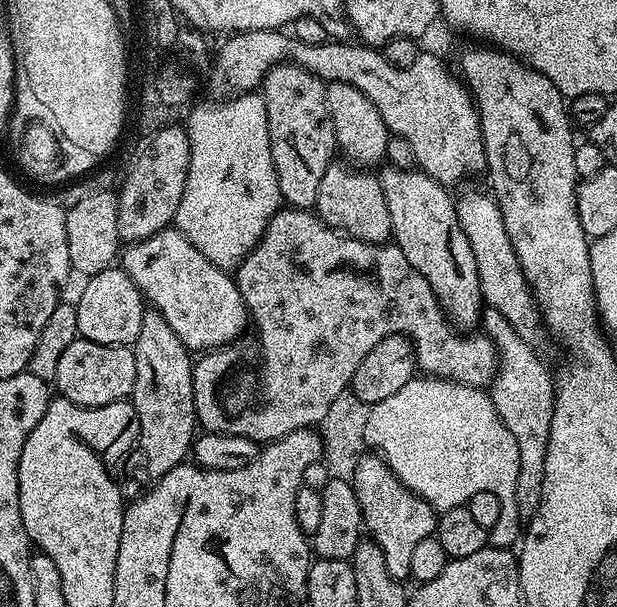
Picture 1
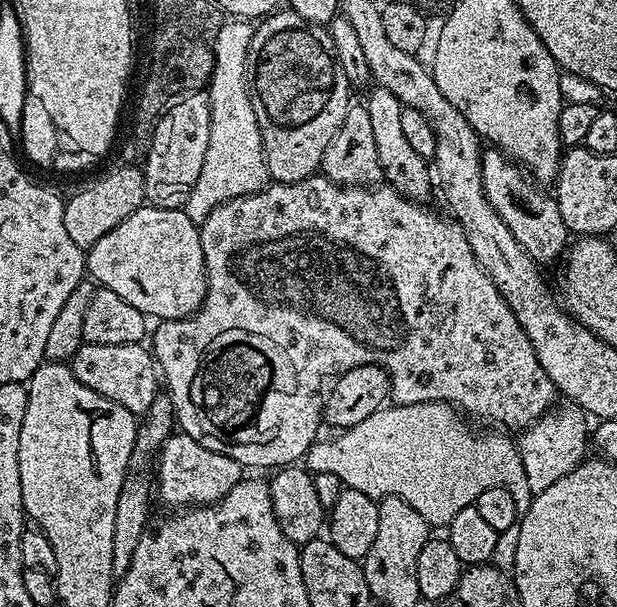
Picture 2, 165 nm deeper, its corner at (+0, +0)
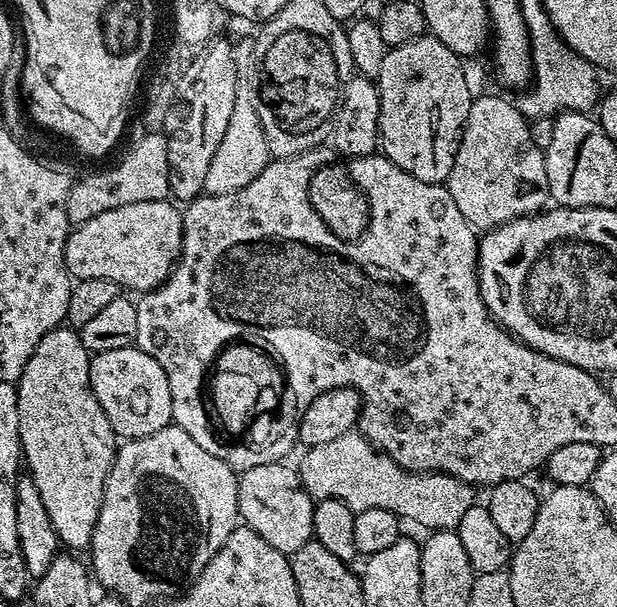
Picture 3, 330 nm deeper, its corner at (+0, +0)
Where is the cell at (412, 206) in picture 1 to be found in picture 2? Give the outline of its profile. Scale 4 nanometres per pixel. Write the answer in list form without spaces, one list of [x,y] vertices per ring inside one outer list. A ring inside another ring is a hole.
[[[379,86],[373,87],[368,94],[366,107],[370,114],[370,126],[374,130],[374,143],[375,149],[378,150],[381,177],[386,181],[387,187],[393,188],[395,192],[402,194],[408,200],[424,202],[424,199],[434,192],[434,176],[430,171],[429,161],[424,156],[415,153],[406,139],[406,134],[402,130],[404,108],[400,100],[394,98],[390,90]]]

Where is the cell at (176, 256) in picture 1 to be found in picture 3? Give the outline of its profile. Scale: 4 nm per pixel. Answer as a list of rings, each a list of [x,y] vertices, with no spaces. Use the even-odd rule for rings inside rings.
[[[171,199],[134,202],[134,206],[118,206],[118,210],[106,210],[106,214],[90,218],[90,222],[75,225],[74,230],[69,231],[64,251],[68,272],[76,280],[106,278],[129,293],[136,292],[132,294],[143,294],[157,288],[173,272],[180,259],[180,247],[184,244],[184,217],[181,209],[175,206]]]

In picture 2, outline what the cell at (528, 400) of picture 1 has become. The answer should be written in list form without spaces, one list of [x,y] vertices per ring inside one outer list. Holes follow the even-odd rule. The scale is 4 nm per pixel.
[[[566,404],[566,407],[559,408],[542,415],[519,435],[517,441],[523,470],[526,473],[526,482],[529,483],[533,496],[542,494],[543,490],[576,468],[580,461],[585,459],[587,453],[585,450],[588,450],[590,426],[586,424],[587,413],[576,405]]]

